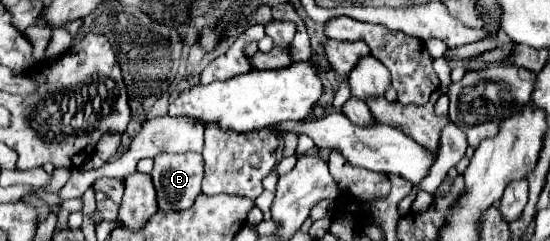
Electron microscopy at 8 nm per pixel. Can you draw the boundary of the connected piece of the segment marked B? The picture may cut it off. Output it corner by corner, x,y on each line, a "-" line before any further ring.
159,154
151,176
161,210
187,210
201,194
201,154

